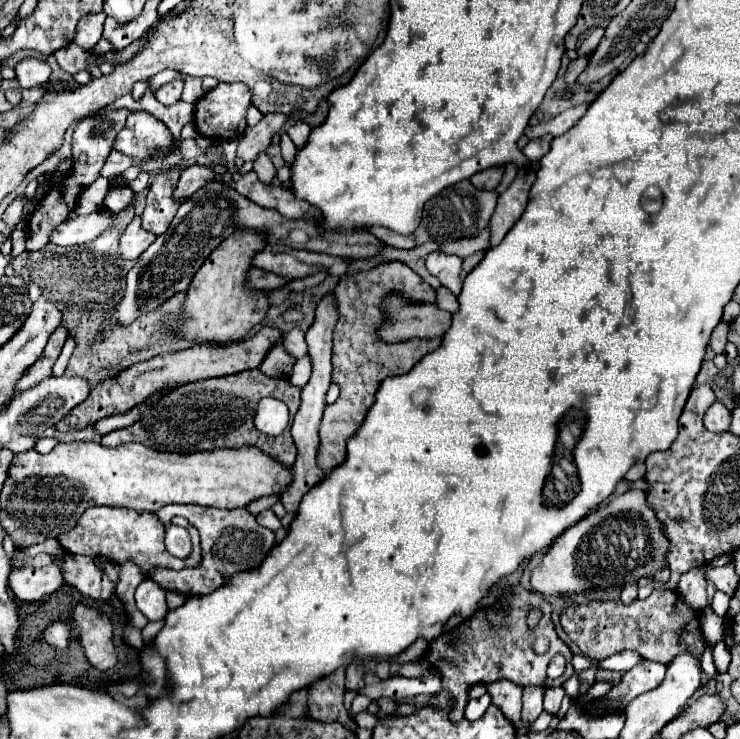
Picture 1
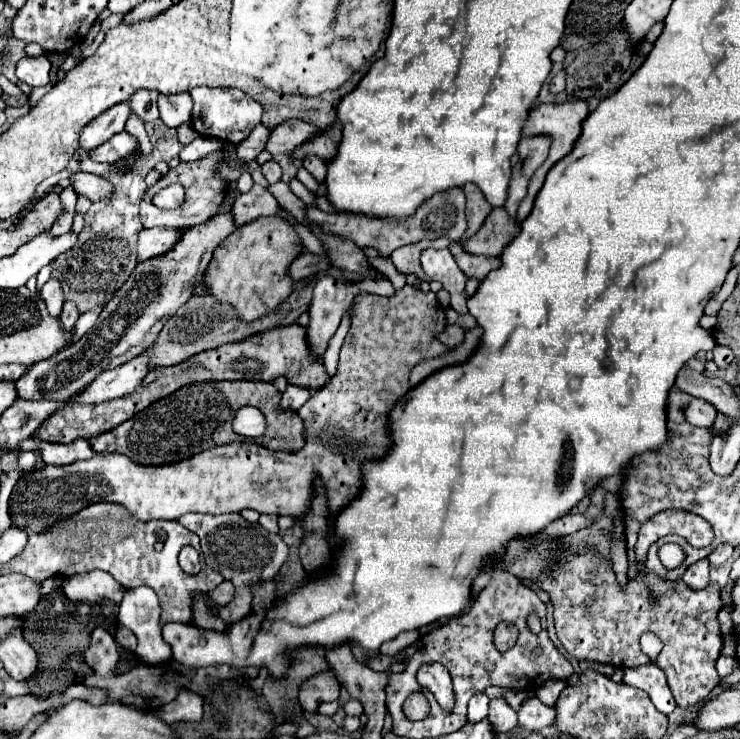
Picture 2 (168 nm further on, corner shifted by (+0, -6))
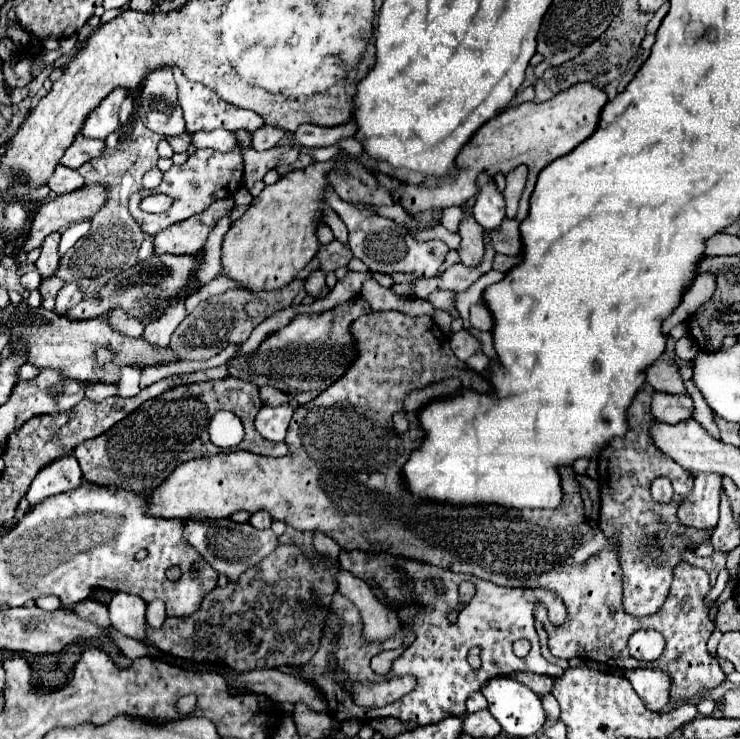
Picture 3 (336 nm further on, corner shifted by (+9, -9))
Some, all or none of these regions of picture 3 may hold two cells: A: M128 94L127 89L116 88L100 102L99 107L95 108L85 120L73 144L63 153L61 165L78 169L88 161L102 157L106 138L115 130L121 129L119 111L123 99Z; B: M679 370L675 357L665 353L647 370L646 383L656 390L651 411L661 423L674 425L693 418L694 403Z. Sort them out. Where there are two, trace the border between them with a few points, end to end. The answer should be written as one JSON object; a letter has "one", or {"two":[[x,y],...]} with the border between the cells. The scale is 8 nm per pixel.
{"A":{"two":[[80,132],[89,139],[100,138],[104,140]]},"B":{"two":[[656,391],[671,393],[686,395]]}}

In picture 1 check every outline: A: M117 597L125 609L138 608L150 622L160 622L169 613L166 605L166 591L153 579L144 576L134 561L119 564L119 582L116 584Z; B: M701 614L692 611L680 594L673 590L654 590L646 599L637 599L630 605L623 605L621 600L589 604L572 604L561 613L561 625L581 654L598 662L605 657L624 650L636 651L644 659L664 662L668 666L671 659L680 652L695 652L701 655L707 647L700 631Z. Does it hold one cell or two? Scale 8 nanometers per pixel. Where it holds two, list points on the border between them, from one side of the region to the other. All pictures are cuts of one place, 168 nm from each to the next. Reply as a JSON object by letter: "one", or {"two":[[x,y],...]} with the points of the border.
{"A":{"two":[[147,577],[135,589],[134,603],[136,606]]},"B":"one"}

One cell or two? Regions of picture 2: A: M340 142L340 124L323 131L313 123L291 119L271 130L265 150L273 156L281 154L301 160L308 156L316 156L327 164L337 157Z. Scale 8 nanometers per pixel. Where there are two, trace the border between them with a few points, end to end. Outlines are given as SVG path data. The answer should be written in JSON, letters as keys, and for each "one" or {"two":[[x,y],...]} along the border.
{"A":{"two":[[323,131],[300,144],[290,154],[291,156]]}}

